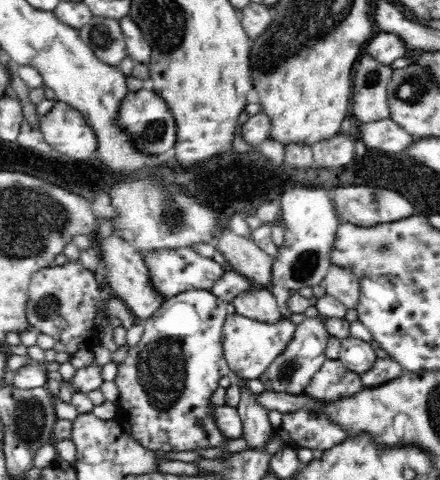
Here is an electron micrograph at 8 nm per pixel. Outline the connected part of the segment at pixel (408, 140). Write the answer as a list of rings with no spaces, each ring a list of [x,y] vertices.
[[[390,118],[360,124],[360,138],[367,148],[384,152],[406,152],[416,140]]]

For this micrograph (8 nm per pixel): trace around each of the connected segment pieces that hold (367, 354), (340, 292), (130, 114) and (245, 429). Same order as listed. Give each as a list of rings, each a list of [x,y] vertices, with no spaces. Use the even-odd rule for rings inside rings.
[[[348,336],[340,342],[338,360],[348,370],[361,375],[368,372],[376,364],[378,356],[368,341]]]
[[[334,265],[326,273],[320,284],[326,294],[338,299],[347,308],[356,308],[361,297],[361,286],[358,277],[348,269],[335,268]]]
[[[129,91],[119,103],[116,112],[115,125],[121,132],[126,133],[131,140],[131,146],[143,154],[143,157],[157,157],[175,147],[177,142],[177,123],[166,102],[156,91]]]
[[[235,377],[235,382],[240,381],[241,399],[237,406],[240,421],[242,421],[242,432],[240,438],[246,440],[248,448],[256,451],[267,449],[274,427],[268,421],[268,411],[262,406],[256,405],[251,390],[242,383],[246,379]]]

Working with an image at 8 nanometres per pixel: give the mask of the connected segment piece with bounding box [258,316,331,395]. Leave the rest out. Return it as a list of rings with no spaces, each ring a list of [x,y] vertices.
[[[320,316],[318,318],[307,317],[297,325],[294,338],[288,343],[286,350],[283,350],[278,358],[262,372],[262,376],[258,376],[260,382],[268,391],[293,395],[302,392],[302,388],[310,382],[314,372],[322,367],[322,364],[327,360],[324,350],[330,337],[331,335],[324,326],[324,320]]]

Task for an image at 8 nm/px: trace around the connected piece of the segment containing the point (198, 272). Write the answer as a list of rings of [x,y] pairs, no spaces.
[[[190,247],[176,248],[175,250],[154,250],[142,256],[142,264],[146,265],[147,286],[158,300],[172,298],[174,294],[182,290],[190,290],[191,287],[204,287],[210,290],[211,282],[220,278],[225,267],[212,258],[204,257]]]

